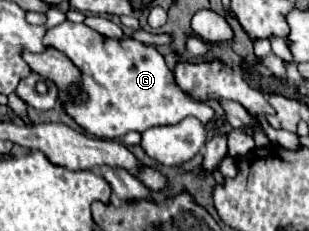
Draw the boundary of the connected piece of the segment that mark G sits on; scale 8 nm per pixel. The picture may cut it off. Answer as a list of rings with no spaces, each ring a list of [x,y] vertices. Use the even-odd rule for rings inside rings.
[[[64,21],[46,31],[44,45],[62,51],[80,69],[80,81],[66,93],[68,101],[64,103],[64,111],[86,133],[98,139],[116,139],[130,131],[144,133],[150,127],[176,125],[190,115],[198,117],[202,123],[214,119],[214,109],[210,105],[194,101],[176,85],[174,73],[152,45],[138,43],[130,37],[110,39],[84,23],[72,21]],[[114,49],[118,49],[118,73],[114,73]],[[80,91],[86,95],[86,101],[74,101]]]

